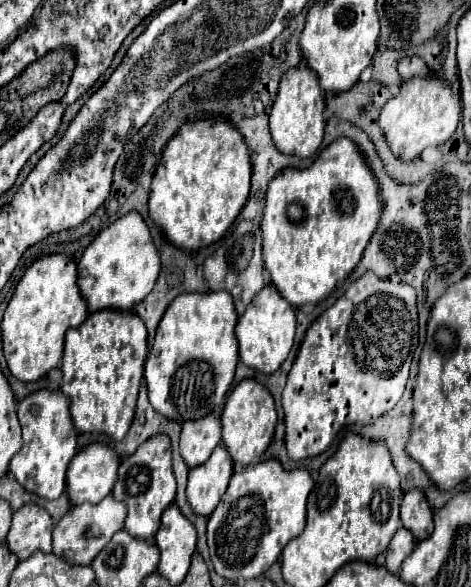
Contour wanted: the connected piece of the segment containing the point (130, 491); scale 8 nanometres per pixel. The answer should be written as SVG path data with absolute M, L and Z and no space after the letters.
M165 434L151 436L145 444L141 444L135 454L125 458L119 466L119 478L113 486L115 500L127 504L129 514L125 520L125 530L133 532L141 540L151 540L157 534L161 524L161 514L175 500L175 476L171 468L171 446Z

